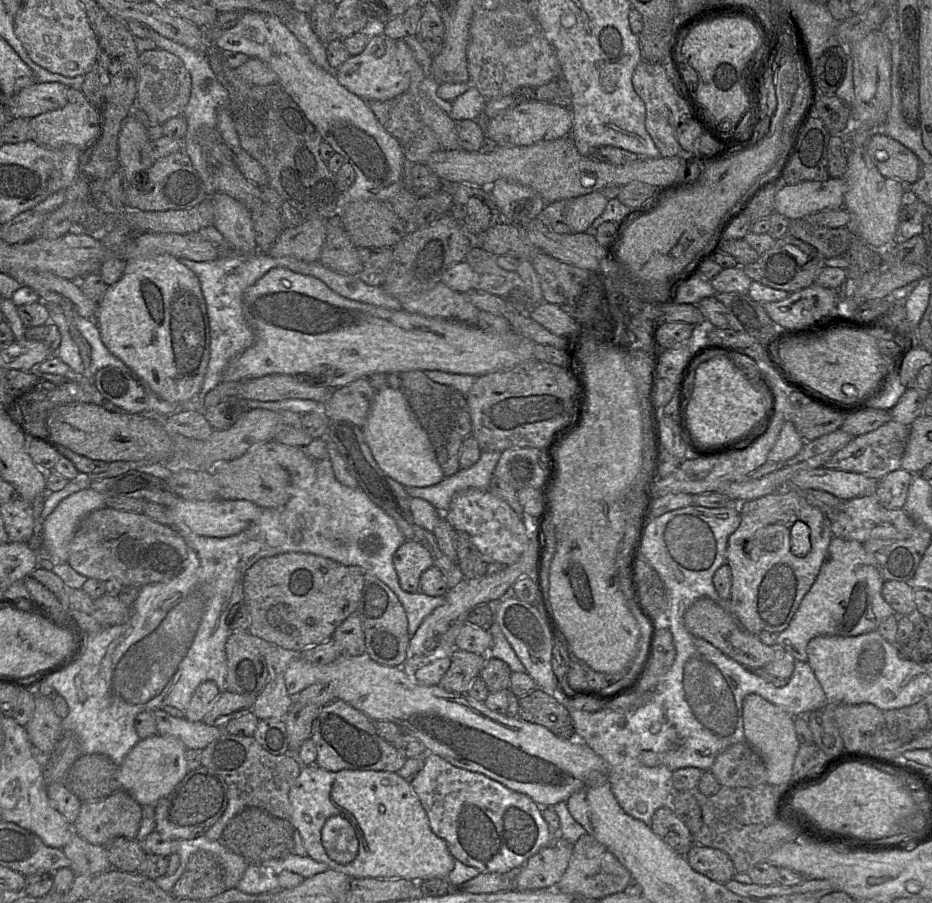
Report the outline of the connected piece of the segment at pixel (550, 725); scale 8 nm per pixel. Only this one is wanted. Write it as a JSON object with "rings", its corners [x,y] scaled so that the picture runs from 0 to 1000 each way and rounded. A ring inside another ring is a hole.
{"rings":[[[578,761],[557,772],[556,794],[586,805],[600,817],[617,817],[615,798],[604,776]]]}

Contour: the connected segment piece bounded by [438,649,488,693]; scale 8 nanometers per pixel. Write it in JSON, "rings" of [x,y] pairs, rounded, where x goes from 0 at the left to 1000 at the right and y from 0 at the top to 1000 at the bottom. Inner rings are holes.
{"rings":[[[488,720],[483,728],[484,735],[470,760],[480,765],[499,766],[515,746],[523,725]]]}

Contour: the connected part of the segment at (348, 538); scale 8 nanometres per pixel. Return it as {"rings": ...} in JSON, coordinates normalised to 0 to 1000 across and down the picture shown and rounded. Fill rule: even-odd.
{"rings":[[[353,508],[339,509],[337,525],[332,526],[320,535],[315,546],[304,561],[296,564],[282,564],[279,573],[260,589],[241,596],[214,594],[208,590],[198,590],[197,592],[202,614],[202,626],[200,629],[186,641],[152,649],[146,664],[141,671],[141,682],[136,689],[130,692],[111,694],[111,697],[103,702],[95,703],[94,701],[90,701],[86,705],[85,714],[78,730],[59,746],[53,749],[49,753],[49,756],[55,759],[73,780],[74,790],[69,796],[67,796],[67,807],[68,811],[77,811],[83,815],[87,827],[87,834],[113,835],[118,838],[126,848],[129,848],[141,829],[151,819],[144,804],[144,797],[147,791],[155,787],[174,785],[177,782],[183,782],[198,787],[210,762],[222,753],[230,754],[236,766],[244,765],[241,756],[241,713],[248,699],[242,691],[242,684],[247,674],[252,669],[261,666],[261,641],[263,633],[274,622],[281,618],[310,611],[329,612],[357,620],[370,627],[382,627],[387,629],[392,635],[397,635],[403,638],[423,656],[429,666],[437,682],[440,705],[445,702],[455,685],[477,667],[477,660],[462,661],[452,657],[452,654],[438,657],[429,650],[427,638],[422,626],[422,615],[436,599],[433,592],[427,585],[425,578],[410,564],[403,560],[387,542],[374,540],[361,530]]]}

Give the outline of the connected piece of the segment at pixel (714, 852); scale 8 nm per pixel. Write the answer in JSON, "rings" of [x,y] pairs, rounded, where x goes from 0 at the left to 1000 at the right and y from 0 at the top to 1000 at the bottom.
{"rings":[[[745,935],[735,950],[745,965],[769,978],[778,979],[790,967],[782,948],[768,939]]]}

